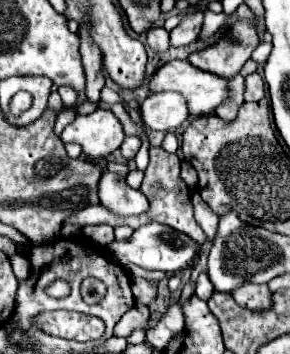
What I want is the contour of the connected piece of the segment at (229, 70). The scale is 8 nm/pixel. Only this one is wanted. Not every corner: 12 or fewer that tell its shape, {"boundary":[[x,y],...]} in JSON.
{"boundary":[[238,20],[222,40],[188,62],[232,78],[258,46],[252,22]]}

